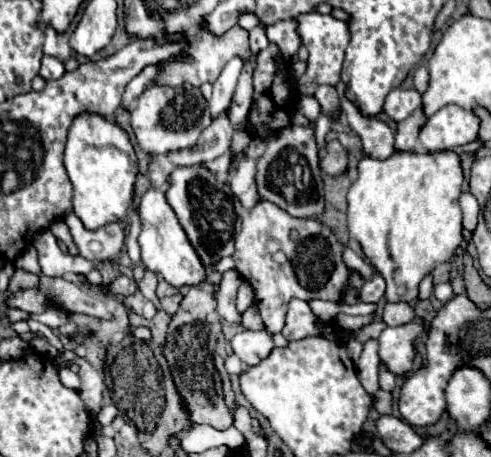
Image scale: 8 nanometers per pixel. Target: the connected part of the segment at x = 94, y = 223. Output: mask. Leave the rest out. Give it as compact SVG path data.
M81 112L67 136L65 168L73 184L73 210L89 230L109 222L123 220L133 198L133 186L139 174L137 156L127 132L113 120L97 112Z

